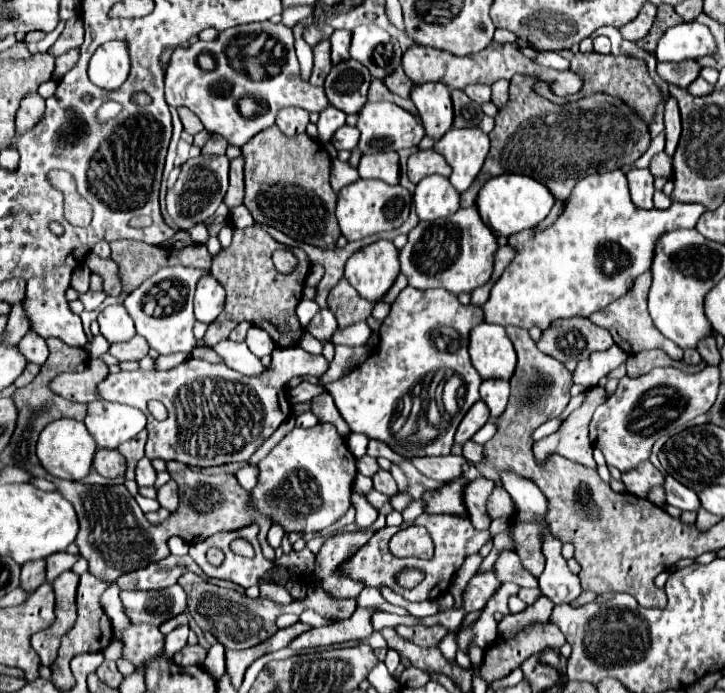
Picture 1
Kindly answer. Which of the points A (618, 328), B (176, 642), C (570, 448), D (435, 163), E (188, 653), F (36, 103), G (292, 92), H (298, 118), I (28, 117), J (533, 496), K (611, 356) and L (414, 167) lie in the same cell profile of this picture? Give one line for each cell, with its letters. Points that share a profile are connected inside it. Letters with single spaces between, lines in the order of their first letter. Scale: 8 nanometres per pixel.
A
B
C
D L
E
F I
G
H
J
K

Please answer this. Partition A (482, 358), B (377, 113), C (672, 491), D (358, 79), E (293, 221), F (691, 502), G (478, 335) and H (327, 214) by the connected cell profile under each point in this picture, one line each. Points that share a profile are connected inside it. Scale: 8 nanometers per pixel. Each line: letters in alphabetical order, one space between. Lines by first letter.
A G
B
C F
D
E H

